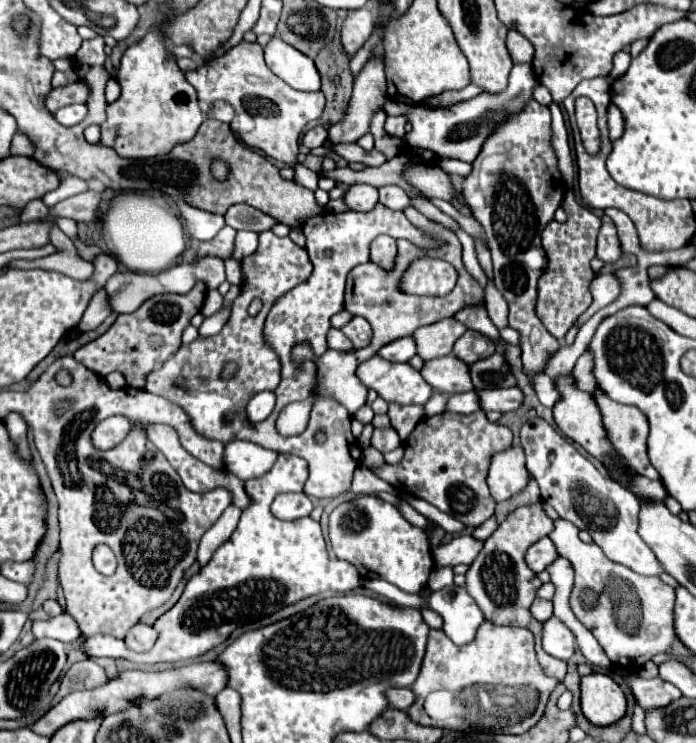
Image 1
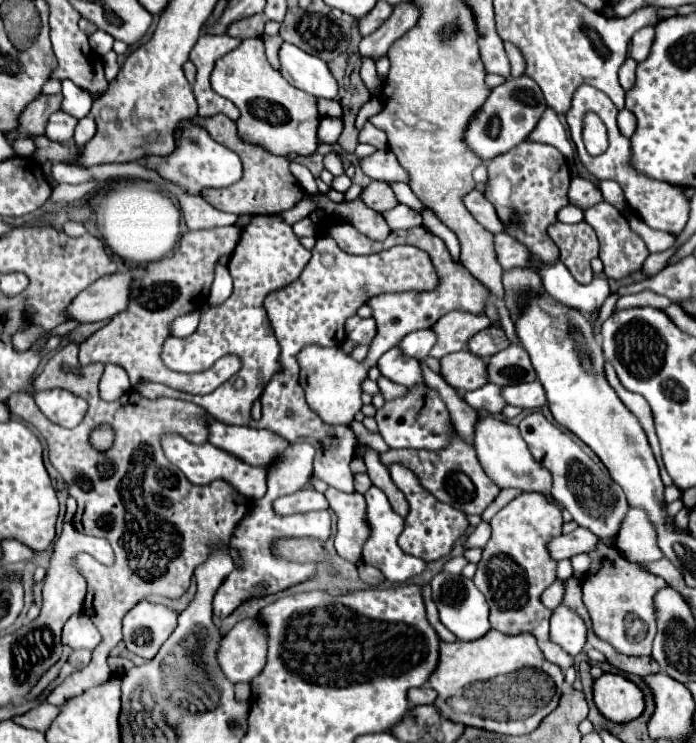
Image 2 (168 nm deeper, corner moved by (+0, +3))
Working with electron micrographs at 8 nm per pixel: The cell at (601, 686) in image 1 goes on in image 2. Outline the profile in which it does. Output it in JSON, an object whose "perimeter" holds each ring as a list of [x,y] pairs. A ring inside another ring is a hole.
{"perimeter":[[[603,673],[593,681],[593,701],[599,713],[615,723],[627,723],[639,717],[645,707],[639,687],[615,673]]]}

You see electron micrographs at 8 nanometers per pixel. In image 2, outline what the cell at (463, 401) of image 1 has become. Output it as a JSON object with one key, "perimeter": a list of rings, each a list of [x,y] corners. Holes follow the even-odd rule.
{"perimeter":[[[487,383],[475,391],[465,393],[465,401],[477,411],[489,411],[495,415],[495,413],[501,413],[501,409],[505,407],[505,401],[501,399],[499,391],[501,391],[501,387]]]}

